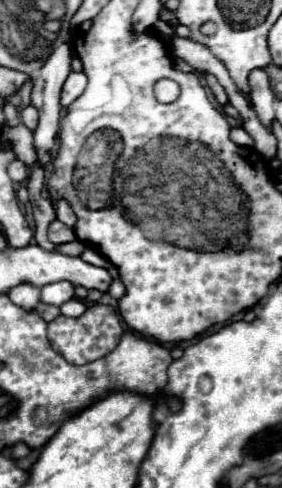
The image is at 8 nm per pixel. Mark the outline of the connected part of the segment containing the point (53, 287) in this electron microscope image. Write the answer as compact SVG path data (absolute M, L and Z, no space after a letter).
M53 282L41 288L41 302L61 306L75 296L75 288L69 282Z

